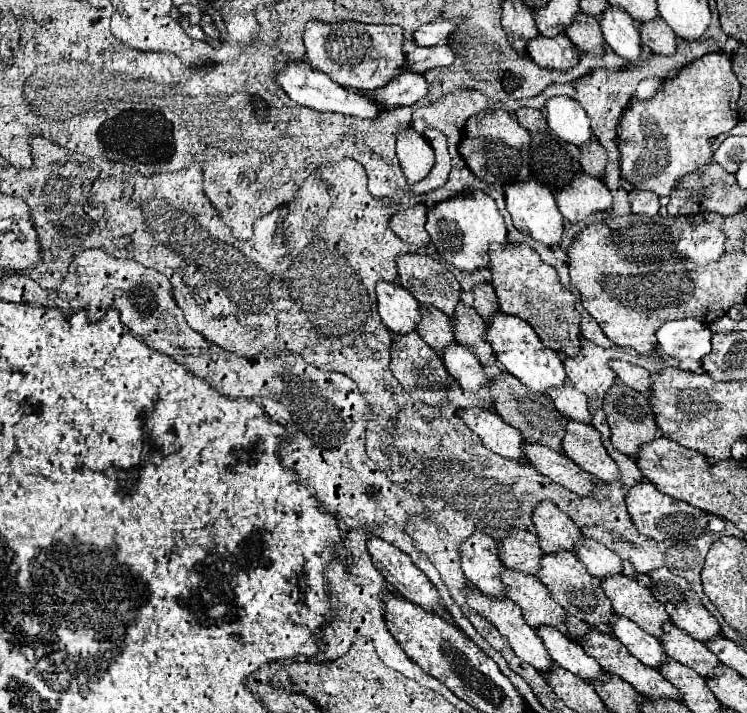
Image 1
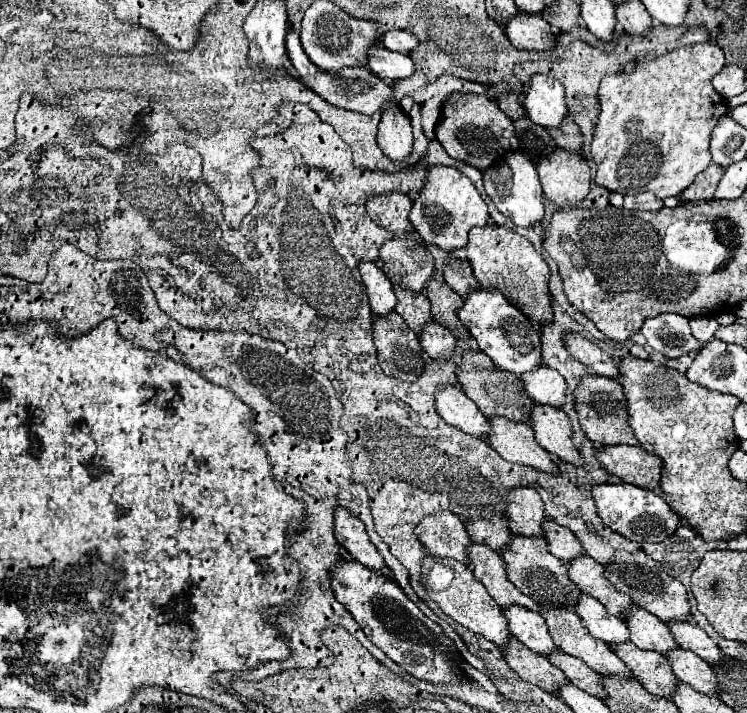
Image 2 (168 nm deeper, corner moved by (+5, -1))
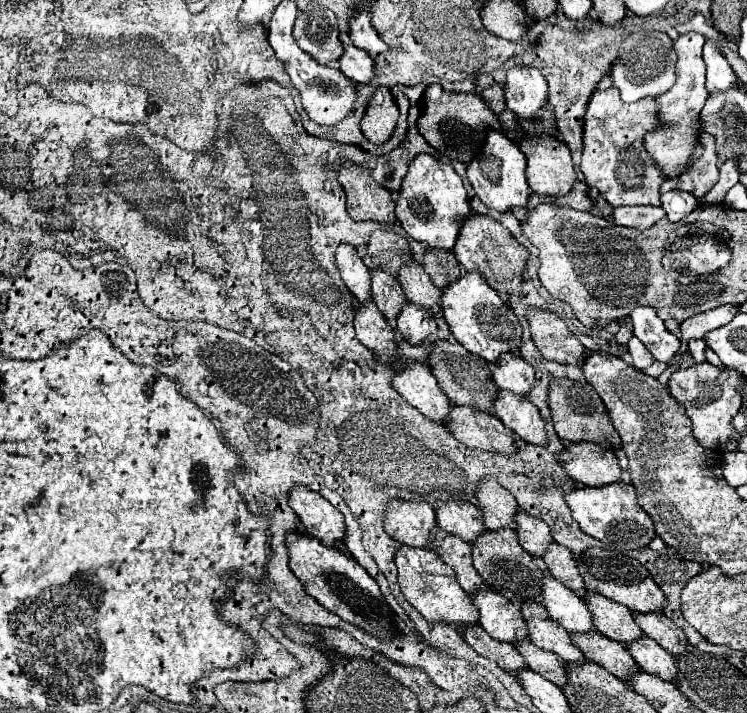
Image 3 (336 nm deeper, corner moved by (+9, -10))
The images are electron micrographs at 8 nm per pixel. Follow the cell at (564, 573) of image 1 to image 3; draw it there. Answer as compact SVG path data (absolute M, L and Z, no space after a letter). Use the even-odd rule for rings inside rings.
M500 528L500 530L484 532L480 540L472 544L472 560L474 560L474 568L478 570L478 574L486 580L486 584L494 592L506 596L508 600L516 604L540 600L544 572L536 566L534 556L530 556L518 544L518 534L514 528Z

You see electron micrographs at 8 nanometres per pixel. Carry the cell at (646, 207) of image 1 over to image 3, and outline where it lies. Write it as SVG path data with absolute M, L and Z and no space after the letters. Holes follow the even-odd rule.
M620 206L620 208L614 208L614 222L622 224L622 226L650 228L664 216L666 216L666 212L660 206Z

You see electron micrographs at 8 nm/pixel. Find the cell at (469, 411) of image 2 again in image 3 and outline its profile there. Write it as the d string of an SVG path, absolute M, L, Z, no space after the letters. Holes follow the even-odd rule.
M408 362L408 368L396 374L392 386L432 422L446 424L446 420L450 420L452 402L442 388L438 388L438 382L426 364Z

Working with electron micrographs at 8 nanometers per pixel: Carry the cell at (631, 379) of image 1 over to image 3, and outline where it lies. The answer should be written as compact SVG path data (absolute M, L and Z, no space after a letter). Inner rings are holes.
M530 308L528 322L530 322L534 344L538 346L538 350L546 360L558 364L572 364L572 366L584 364L588 354L586 348L556 314L548 310Z

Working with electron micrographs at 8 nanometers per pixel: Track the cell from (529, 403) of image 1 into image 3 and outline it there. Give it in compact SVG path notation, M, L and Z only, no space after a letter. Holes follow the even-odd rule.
M436 340L428 362L440 388L446 392L446 396L454 404L476 408L480 412L488 412L494 406L496 396L498 396L498 386L494 384L494 378L492 378L492 366L486 364L482 358L470 354L466 348L462 348L462 344Z

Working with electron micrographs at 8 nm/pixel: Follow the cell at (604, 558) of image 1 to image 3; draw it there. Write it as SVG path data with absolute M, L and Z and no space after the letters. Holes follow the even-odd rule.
M520 510L516 516L516 532L518 532L518 540L520 540L522 548L538 558L542 554L546 554L548 546L554 542L554 536L552 536L548 524L526 514L524 510Z

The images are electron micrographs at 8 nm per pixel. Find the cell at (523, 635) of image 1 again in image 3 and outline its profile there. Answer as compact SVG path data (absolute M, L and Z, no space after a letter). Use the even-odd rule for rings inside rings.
M400 546L396 552L396 568L398 568L398 582L406 596L406 600L428 620L428 622L442 622L454 626L476 626L480 620L480 612L474 606L472 598L454 578L450 566L442 564L434 550L426 548L406 548Z

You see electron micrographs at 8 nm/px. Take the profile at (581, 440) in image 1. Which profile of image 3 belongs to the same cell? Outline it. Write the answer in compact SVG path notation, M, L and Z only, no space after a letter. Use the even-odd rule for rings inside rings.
M500 390L498 400L494 402L494 414L524 442L534 446L548 446L546 436L546 422L540 410L528 400L518 398L512 392Z

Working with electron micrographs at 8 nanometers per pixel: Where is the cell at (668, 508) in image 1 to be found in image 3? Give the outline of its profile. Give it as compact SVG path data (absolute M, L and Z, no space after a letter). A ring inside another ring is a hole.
M614 482L614 484L602 486L602 488L582 486L582 488L566 494L566 502L572 510L574 520L578 520L580 528L586 534L594 536L596 540L606 542L612 548L618 548L618 550L646 548L656 536L650 514L642 510L642 506L638 504L634 486L628 482Z

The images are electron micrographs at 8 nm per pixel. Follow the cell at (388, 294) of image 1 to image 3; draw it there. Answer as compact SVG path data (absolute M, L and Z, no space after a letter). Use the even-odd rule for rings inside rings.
M342 244L342 248L336 252L336 266L342 272L342 280L346 282L348 290L358 298L360 304L366 304L372 298L372 278L360 254L354 248Z

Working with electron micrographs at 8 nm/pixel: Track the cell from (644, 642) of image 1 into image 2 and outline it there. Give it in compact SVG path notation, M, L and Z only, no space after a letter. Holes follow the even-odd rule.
M580 593L576 599L576 615L582 619L582 625L588 629L588 633L604 643L630 641L626 623L620 617L606 613L604 605L586 593Z

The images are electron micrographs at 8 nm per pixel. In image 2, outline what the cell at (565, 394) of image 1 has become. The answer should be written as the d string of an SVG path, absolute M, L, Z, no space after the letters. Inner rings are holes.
M542 365L526 375L520 375L520 379L526 387L526 395L530 395L530 399L534 399L536 403L546 403L552 407L562 405L566 383L562 375L558 375L558 371Z

